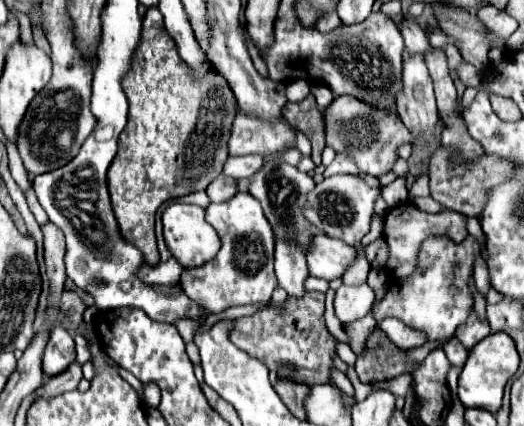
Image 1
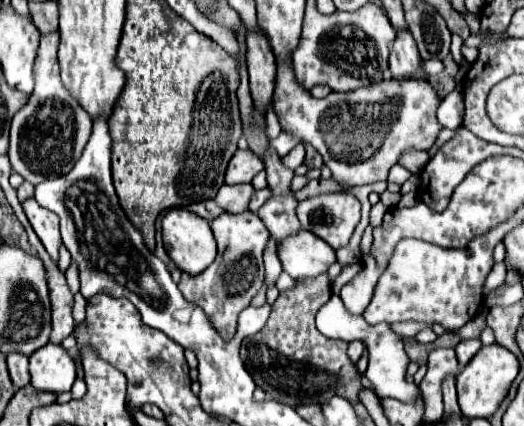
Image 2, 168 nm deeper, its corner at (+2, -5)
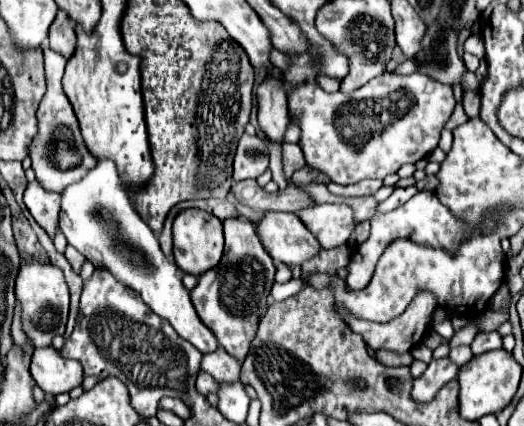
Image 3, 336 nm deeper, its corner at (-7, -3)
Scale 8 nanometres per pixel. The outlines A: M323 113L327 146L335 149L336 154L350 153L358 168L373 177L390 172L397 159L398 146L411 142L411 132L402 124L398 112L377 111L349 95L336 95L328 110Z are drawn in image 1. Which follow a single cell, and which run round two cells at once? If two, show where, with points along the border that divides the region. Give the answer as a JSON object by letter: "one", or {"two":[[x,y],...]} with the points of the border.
{"A":"one"}

